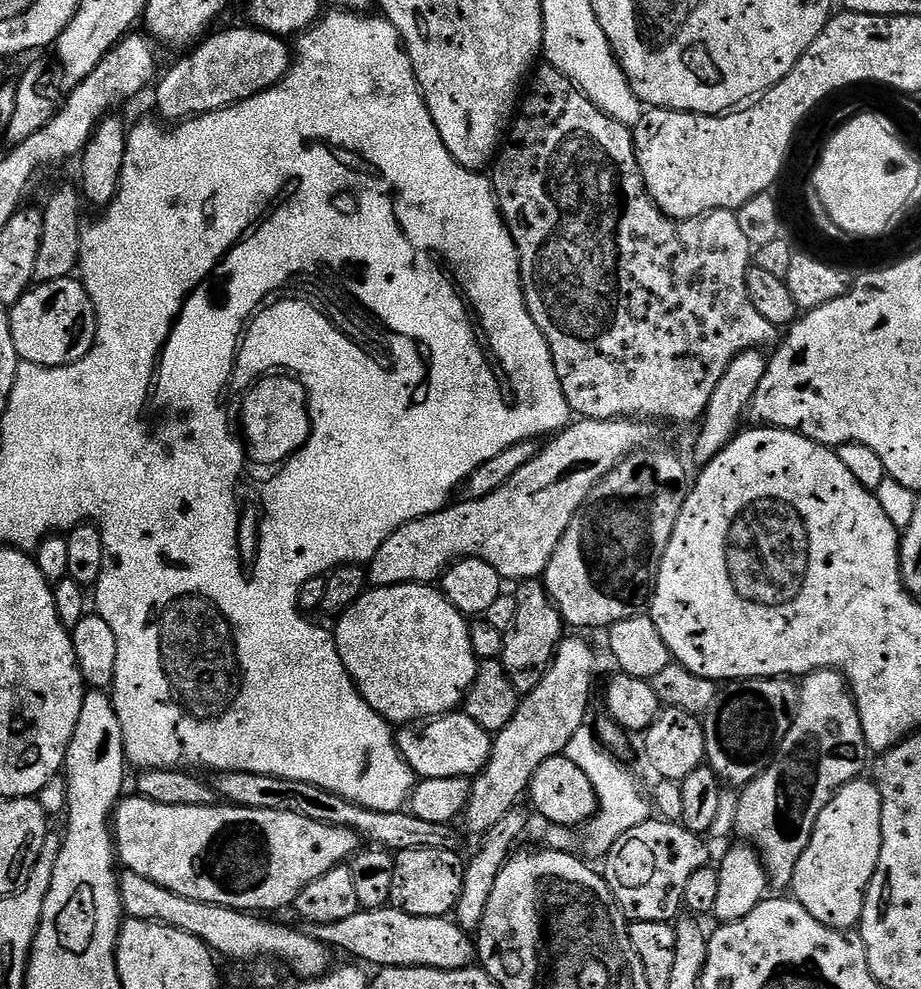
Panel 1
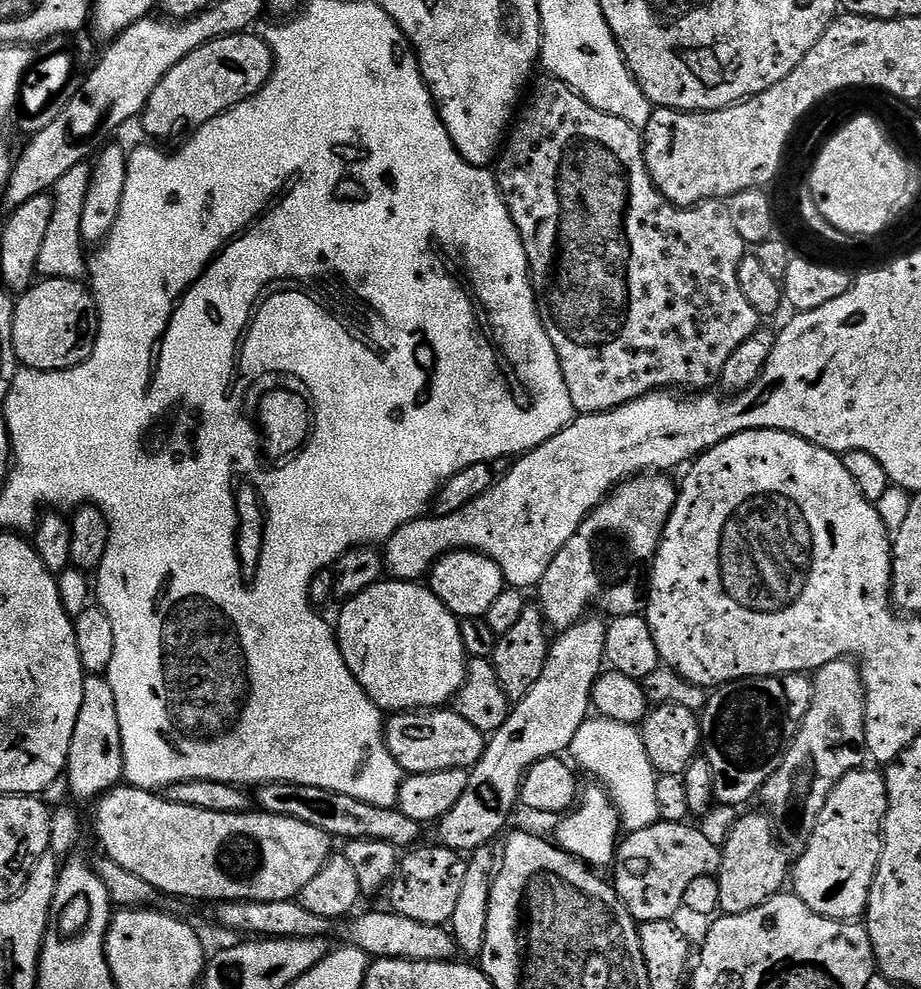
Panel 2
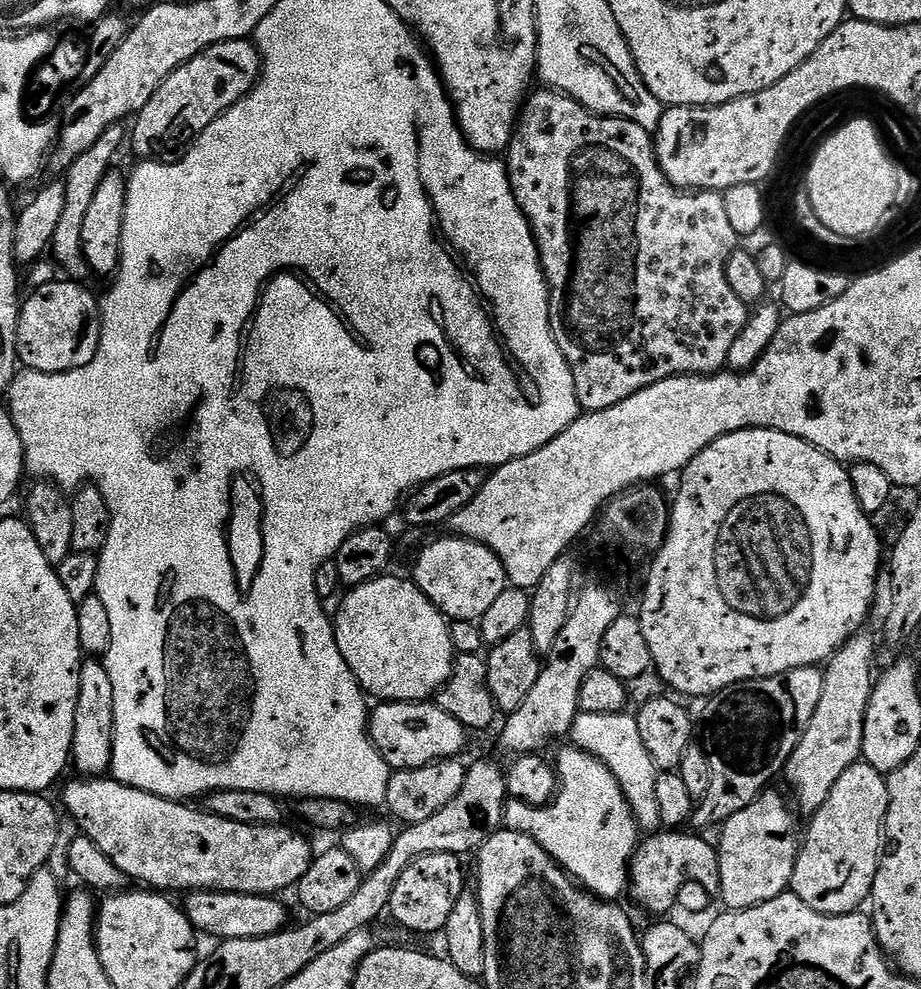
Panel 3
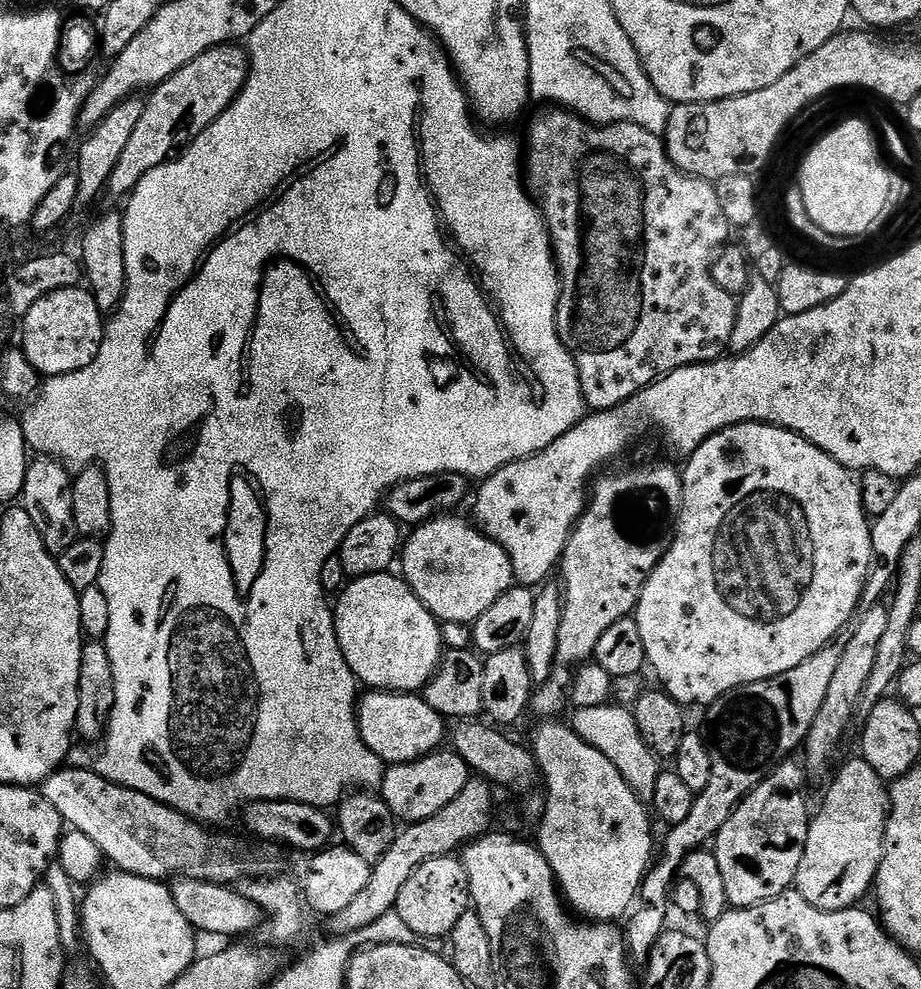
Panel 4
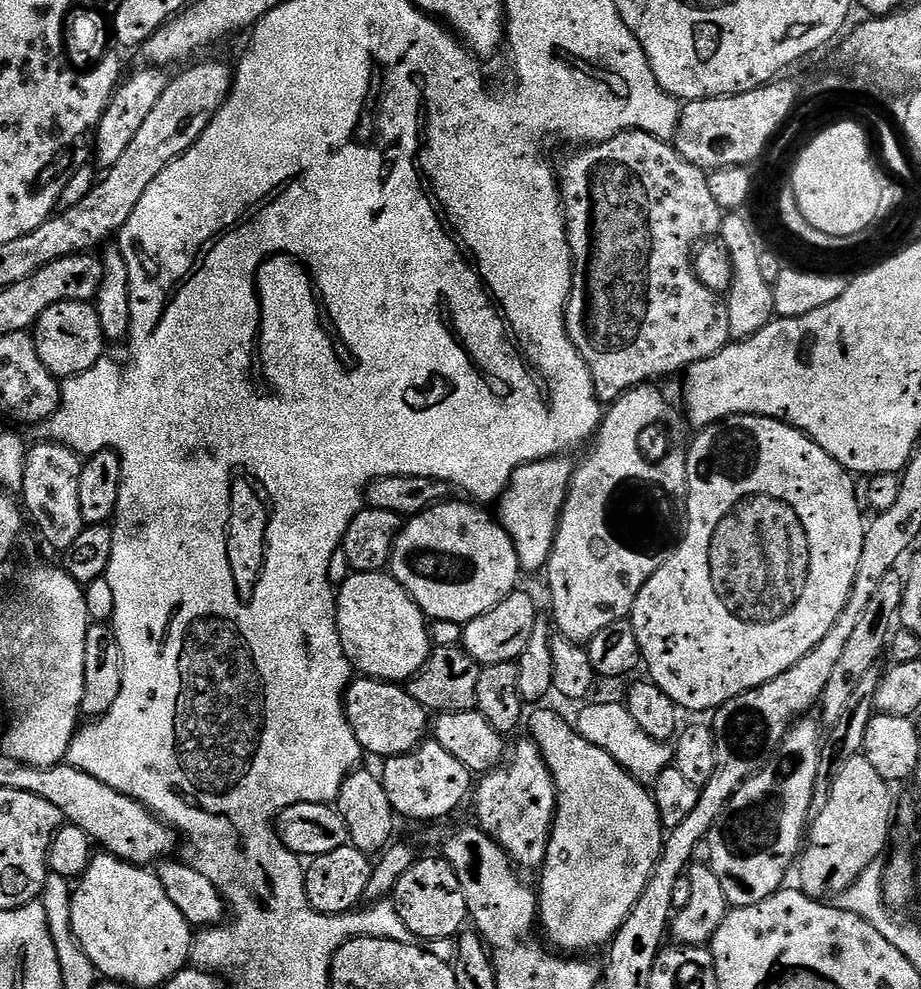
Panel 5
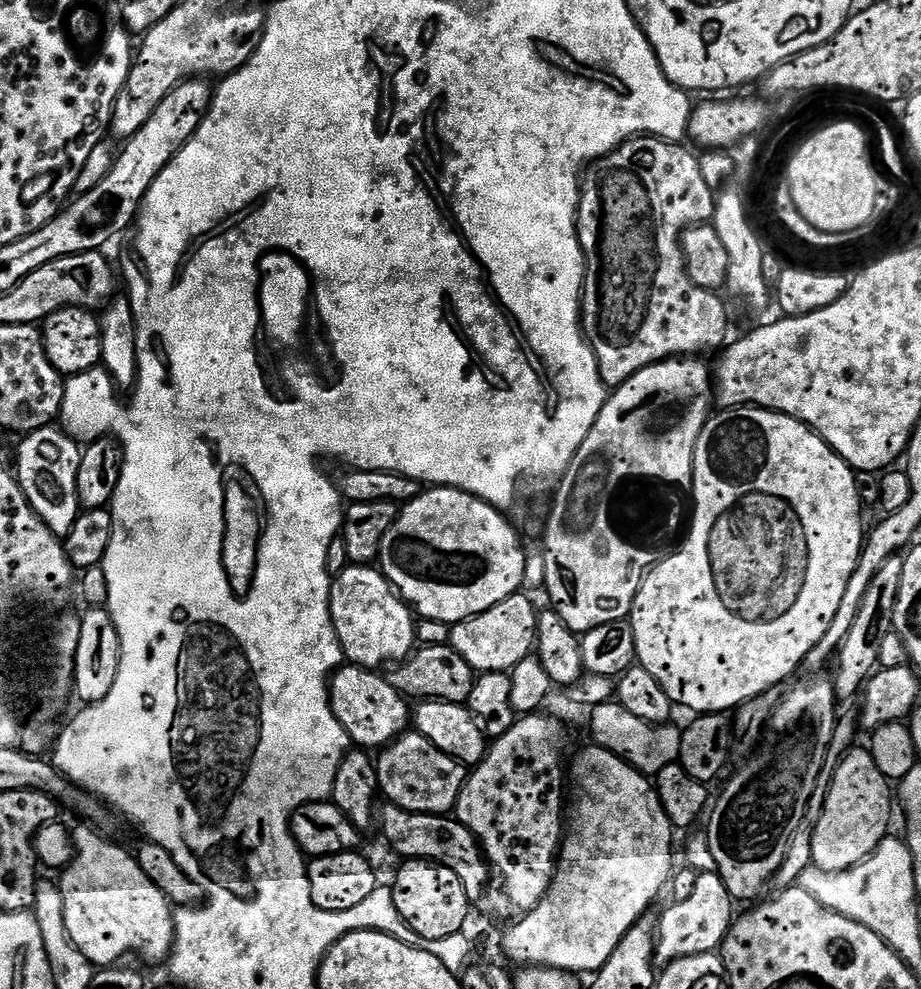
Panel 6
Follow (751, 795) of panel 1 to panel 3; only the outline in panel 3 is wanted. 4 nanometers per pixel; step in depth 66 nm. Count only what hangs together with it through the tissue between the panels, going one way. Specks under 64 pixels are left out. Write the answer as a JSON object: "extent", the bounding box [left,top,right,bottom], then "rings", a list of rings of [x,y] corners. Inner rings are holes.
{"extent":[783,630,876,814],"rings":[[[868,630],[855,632],[851,638],[826,661],[822,699],[802,742],[790,754],[784,767],[783,779],[788,779],[792,792],[800,796],[800,808],[805,814],[816,812],[834,790],[834,782],[861,759],[868,719],[868,703],[874,699],[872,659],[876,656],[876,640]]]}

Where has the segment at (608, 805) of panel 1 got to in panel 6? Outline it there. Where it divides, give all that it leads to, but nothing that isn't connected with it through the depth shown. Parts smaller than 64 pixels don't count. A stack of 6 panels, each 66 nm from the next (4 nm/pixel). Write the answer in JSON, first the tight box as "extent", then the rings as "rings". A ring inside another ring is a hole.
{"extent":[590,702,681,778],"rings":[[[618,702],[591,709],[590,716],[592,716],[592,736],[596,739],[593,740],[595,747],[610,750],[649,778],[655,778],[666,766],[675,764],[680,759],[681,729],[672,728],[671,723],[642,722],[642,718],[630,714],[630,710],[626,710]]]}

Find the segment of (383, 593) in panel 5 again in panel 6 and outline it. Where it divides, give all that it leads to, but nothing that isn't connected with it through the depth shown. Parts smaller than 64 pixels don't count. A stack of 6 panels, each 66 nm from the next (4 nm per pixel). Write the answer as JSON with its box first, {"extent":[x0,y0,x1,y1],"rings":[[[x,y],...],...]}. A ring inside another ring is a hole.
{"extent":[330,566,417,670],"rings":[[[349,566],[344,569],[341,576],[335,577],[332,580],[330,594],[330,614],[336,637],[340,640],[340,649],[353,665],[373,670],[379,669],[381,667],[379,664],[392,666],[401,660],[407,660],[417,647],[417,621],[414,619],[414,613],[411,607],[400,599],[396,589],[385,578],[379,567]]]}

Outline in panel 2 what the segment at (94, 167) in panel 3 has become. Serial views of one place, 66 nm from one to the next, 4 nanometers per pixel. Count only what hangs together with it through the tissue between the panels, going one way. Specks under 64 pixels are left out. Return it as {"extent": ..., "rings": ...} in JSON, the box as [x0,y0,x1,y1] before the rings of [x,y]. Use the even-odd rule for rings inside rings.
{"extent":[37,162,91,280],"rings":[[[85,162],[74,166],[51,190],[54,214],[50,226],[46,229],[46,238],[42,242],[42,251],[38,253],[37,273],[46,280],[79,280],[85,279],[90,268],[90,260],[84,251],[86,245],[82,238],[82,210],[86,203],[86,190],[90,190],[91,163]]]}

